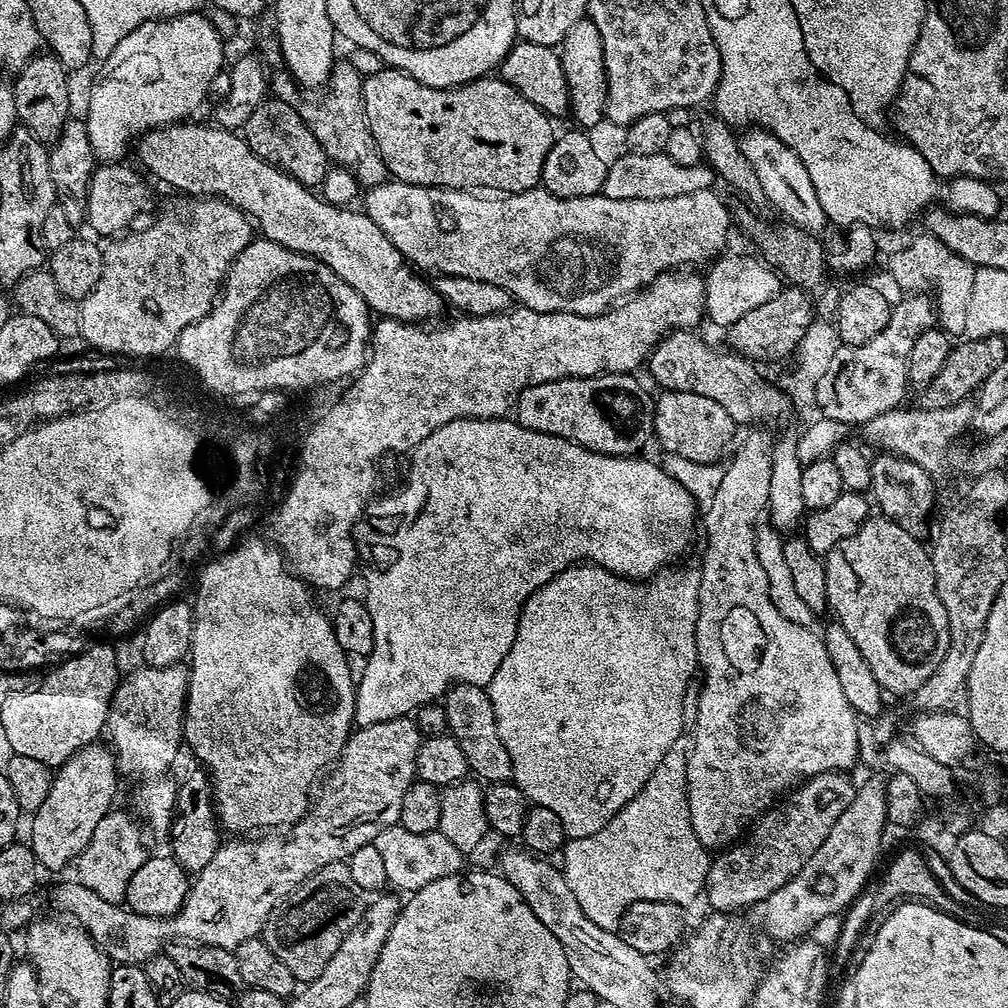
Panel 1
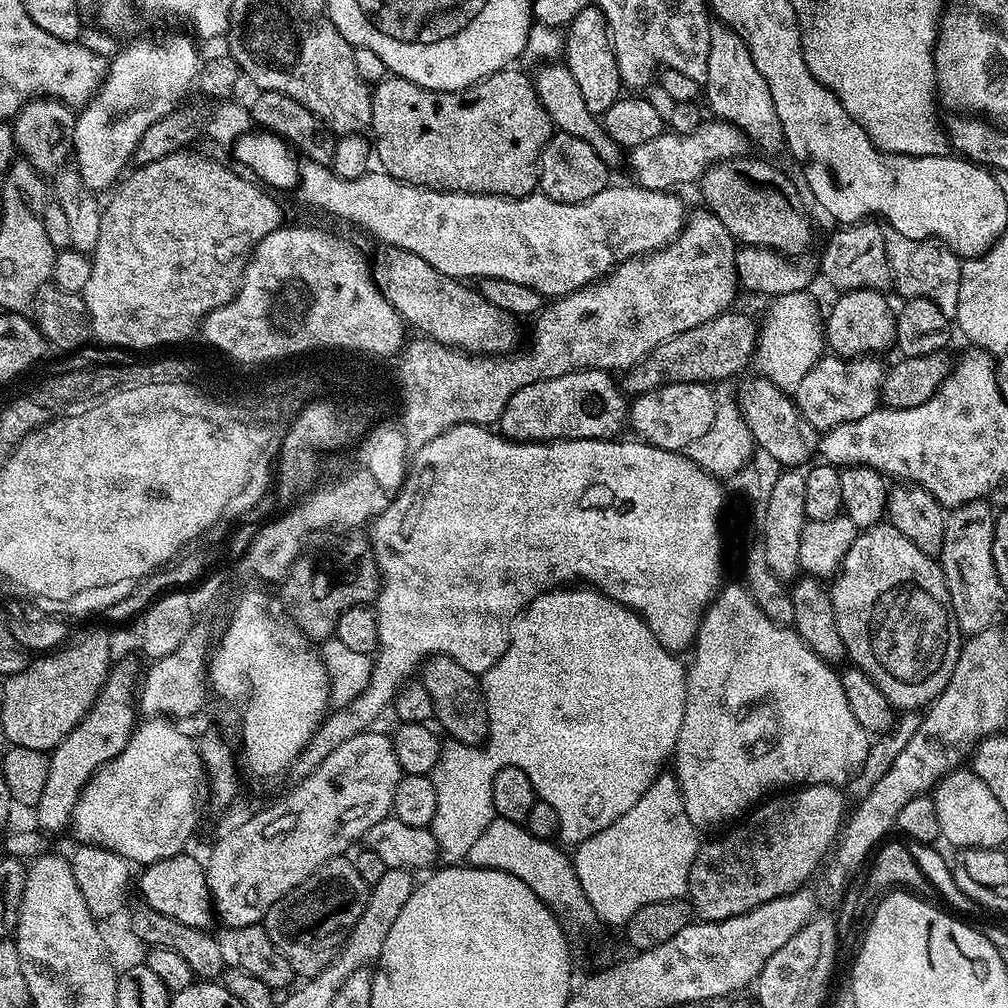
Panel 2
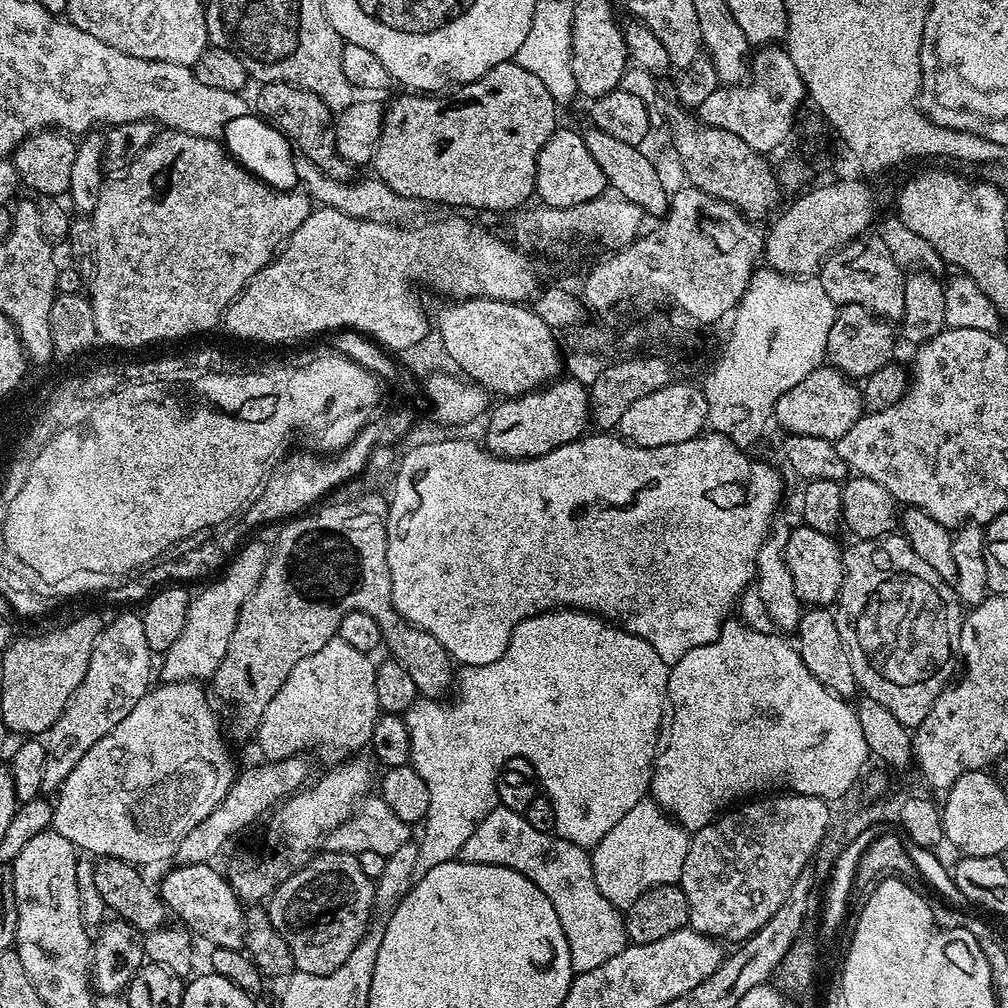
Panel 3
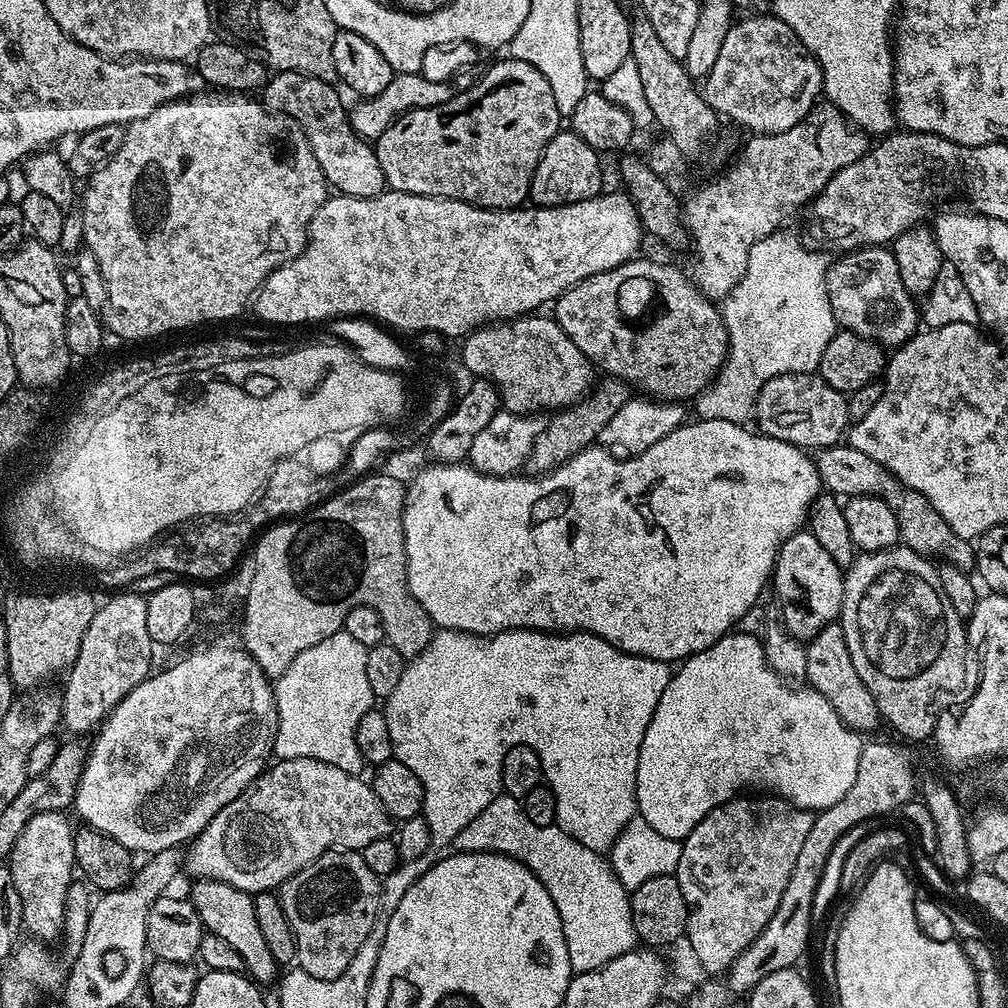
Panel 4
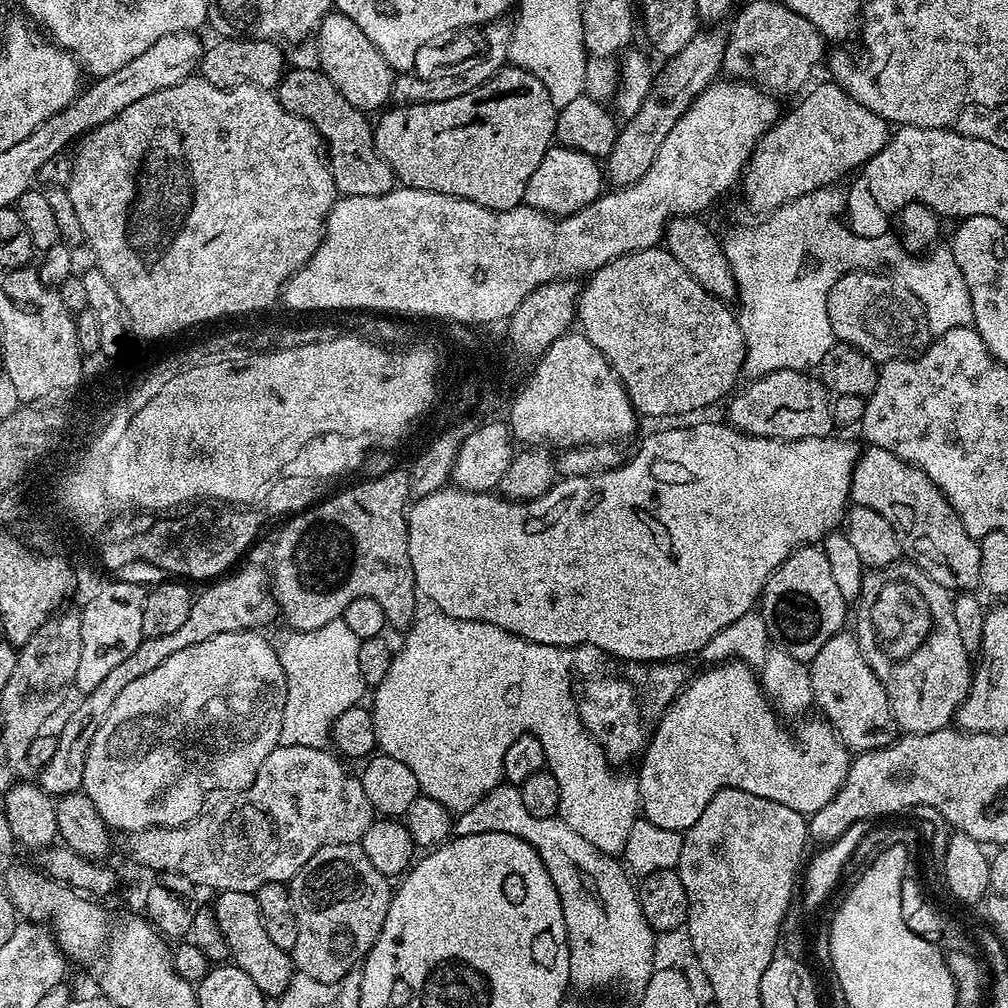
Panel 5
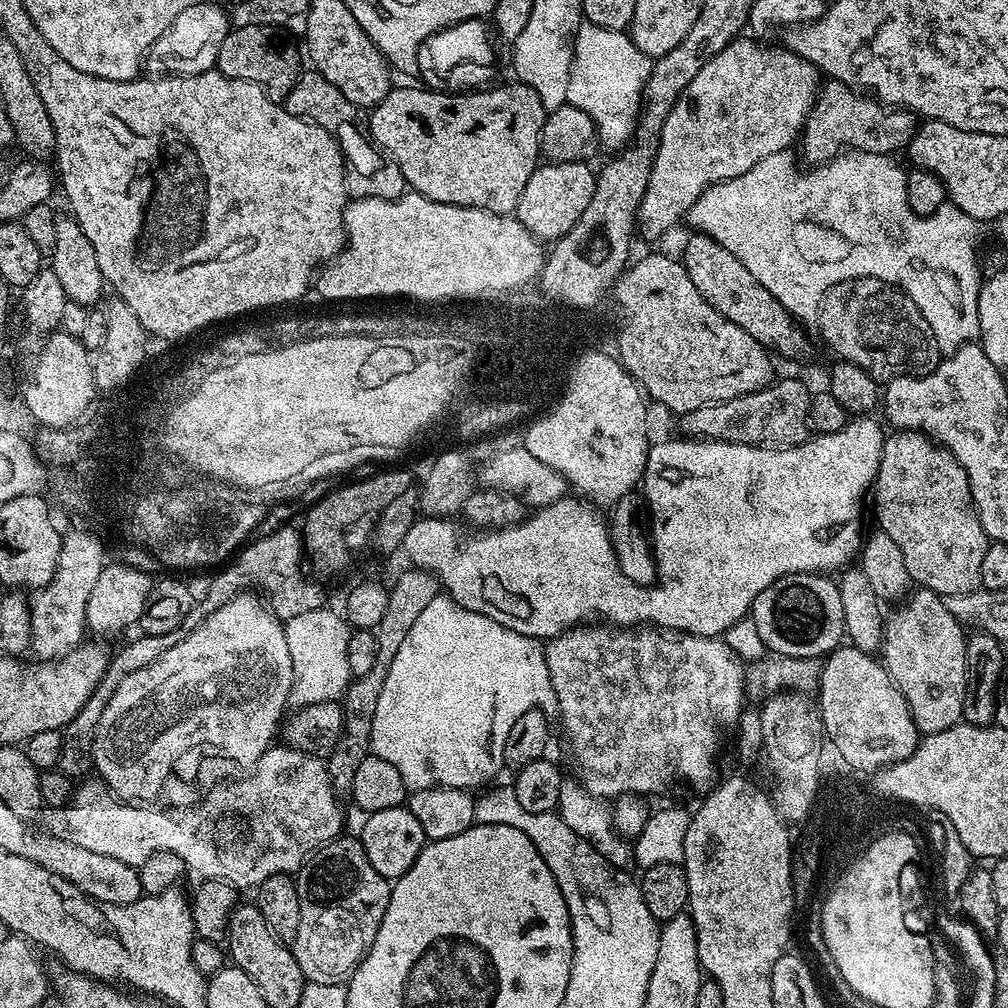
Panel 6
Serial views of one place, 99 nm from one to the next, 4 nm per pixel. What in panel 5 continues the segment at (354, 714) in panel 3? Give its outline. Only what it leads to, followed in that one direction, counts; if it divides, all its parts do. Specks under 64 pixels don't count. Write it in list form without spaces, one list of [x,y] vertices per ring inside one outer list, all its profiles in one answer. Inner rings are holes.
[[[343,617],[328,622],[317,630],[291,633],[292,635],[280,648],[280,661],[287,678],[286,710],[283,711],[280,744],[286,746],[314,746],[324,748],[331,739],[332,724],[346,710],[357,707],[366,691],[358,661],[358,646],[361,640],[346,625]]]

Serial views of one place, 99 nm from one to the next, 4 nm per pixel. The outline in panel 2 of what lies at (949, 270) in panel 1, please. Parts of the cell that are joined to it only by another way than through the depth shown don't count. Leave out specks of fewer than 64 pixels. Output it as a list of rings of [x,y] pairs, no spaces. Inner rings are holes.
[[[885,227],[883,244],[890,276],[895,288],[905,299],[926,297],[933,300],[940,310],[950,318],[955,317],[958,304],[958,289],[961,282],[961,257],[950,251],[946,244],[938,240],[922,240],[903,237],[890,227]]]

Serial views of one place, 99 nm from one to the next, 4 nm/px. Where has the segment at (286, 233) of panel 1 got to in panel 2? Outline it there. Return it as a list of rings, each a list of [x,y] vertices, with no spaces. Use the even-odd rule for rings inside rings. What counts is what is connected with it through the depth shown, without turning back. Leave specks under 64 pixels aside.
[[[387,246],[379,249],[376,261],[370,264],[370,275],[378,286],[378,290],[394,306],[405,325],[409,329],[417,328],[421,337],[436,340],[447,348],[458,348],[461,352],[473,354],[507,354],[517,347],[520,340],[520,328],[517,317],[506,310],[500,310],[498,306],[490,306],[479,291],[467,288],[463,279],[442,274],[442,270],[434,270],[430,262],[418,258],[418,254],[410,254],[401,248]]]

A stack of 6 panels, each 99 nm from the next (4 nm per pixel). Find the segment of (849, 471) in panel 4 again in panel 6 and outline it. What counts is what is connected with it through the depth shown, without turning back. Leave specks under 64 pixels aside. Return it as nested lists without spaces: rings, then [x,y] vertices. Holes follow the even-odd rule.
[[[896,430],[885,435],[870,500],[876,503],[879,531],[890,534],[902,550],[913,585],[929,588],[941,598],[970,594],[980,587],[982,557],[990,541],[976,517],[966,470],[950,453],[919,432]]]

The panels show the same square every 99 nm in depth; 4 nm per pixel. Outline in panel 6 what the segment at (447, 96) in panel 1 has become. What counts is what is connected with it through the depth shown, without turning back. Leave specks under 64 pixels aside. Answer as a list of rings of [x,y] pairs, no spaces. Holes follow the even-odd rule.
[[[519,82],[511,83],[504,84],[501,88],[488,88],[485,92],[472,92],[469,96],[451,96],[454,95],[451,91],[433,90],[427,86],[419,86],[420,88],[394,86],[386,94],[386,98],[382,98],[382,102],[378,102],[376,107],[371,109],[369,116],[372,117],[367,117],[366,123],[372,133],[373,141],[383,149],[389,160],[396,163],[398,170],[402,170],[404,183],[411,191],[419,192],[421,196],[430,198],[434,202],[453,204],[463,208],[481,208],[487,212],[493,212],[495,216],[506,216],[515,213],[518,202],[522,198],[522,190],[526,190],[526,182],[530,182],[530,174],[536,169],[541,159],[540,135],[546,115],[542,98],[538,98],[538,94],[530,90],[530,86]]]

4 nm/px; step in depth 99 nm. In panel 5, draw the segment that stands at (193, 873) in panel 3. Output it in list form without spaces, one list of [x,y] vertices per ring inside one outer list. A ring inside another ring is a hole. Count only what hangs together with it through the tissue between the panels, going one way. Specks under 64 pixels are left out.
[[[230,890],[219,893],[215,898],[214,911],[231,963],[241,968],[254,981],[254,986],[258,986],[264,997],[279,998],[290,986],[294,975],[294,961],[289,953],[278,950],[276,943],[266,935],[266,926],[262,926],[262,914],[258,910],[255,895],[242,890]]]

